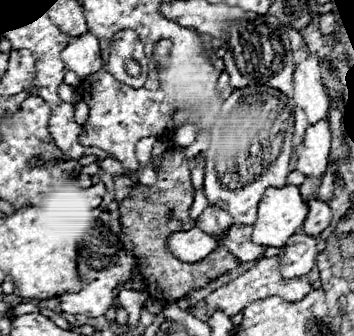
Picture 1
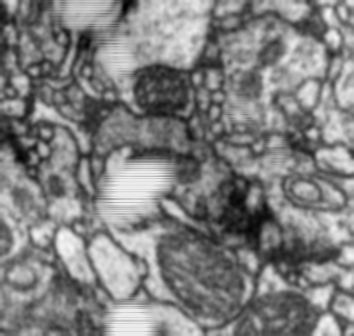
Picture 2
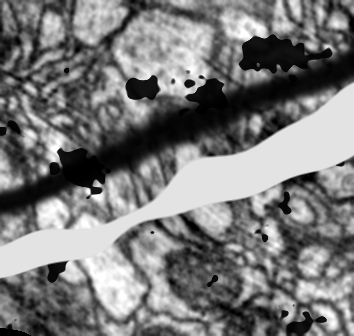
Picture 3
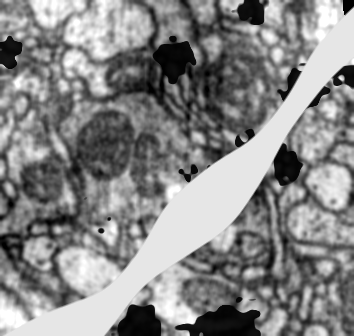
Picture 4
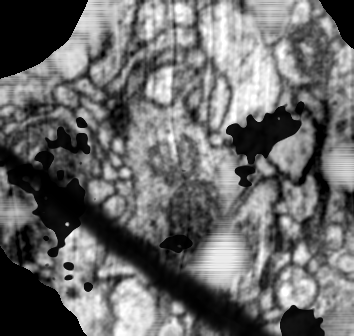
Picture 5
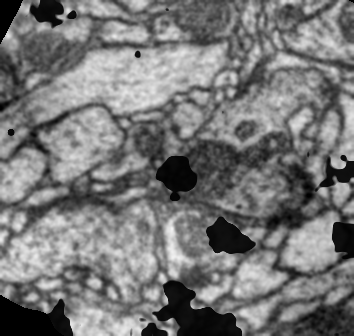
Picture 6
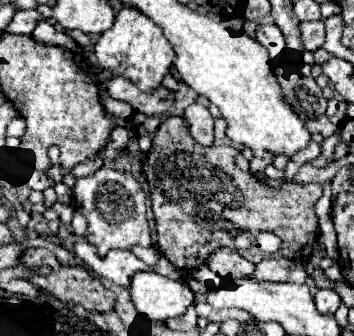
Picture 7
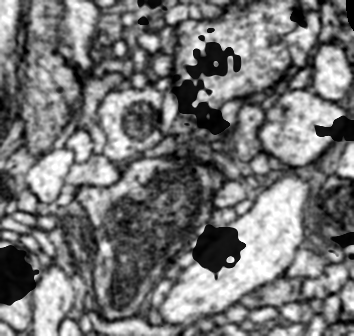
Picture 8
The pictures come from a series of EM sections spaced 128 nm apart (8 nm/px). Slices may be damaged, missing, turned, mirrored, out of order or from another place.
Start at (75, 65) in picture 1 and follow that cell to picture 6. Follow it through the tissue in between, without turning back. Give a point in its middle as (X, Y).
(288, 9)

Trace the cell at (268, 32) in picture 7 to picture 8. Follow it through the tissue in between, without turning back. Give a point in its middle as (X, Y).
(309, 265)

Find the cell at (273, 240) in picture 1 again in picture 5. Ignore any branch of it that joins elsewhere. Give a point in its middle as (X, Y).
(291, 142)

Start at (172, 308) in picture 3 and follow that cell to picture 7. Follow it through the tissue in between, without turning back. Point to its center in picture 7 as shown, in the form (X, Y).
(289, 304)

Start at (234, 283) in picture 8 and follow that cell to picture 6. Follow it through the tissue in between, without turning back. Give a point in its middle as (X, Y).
(129, 79)

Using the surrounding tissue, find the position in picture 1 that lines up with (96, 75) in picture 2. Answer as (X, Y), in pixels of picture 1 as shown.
(111, 305)

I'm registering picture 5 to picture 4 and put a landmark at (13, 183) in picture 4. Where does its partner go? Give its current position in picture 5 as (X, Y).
(264, 282)

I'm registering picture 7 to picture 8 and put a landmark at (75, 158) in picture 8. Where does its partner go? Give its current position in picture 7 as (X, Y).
(152, 273)

